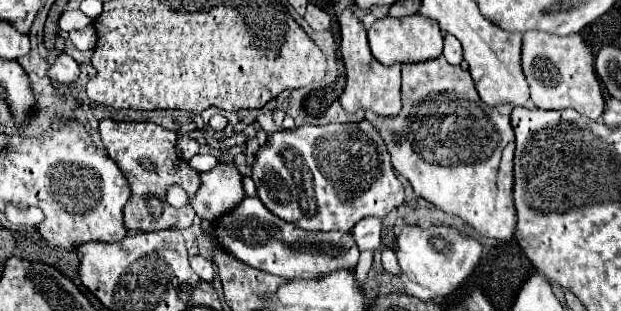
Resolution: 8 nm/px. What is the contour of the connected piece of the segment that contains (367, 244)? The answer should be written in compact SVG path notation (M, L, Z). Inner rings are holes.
M367 217L361 219L353 227L353 239L359 243L359 249L379 249L381 247L381 231L383 231L383 219L379 217Z

